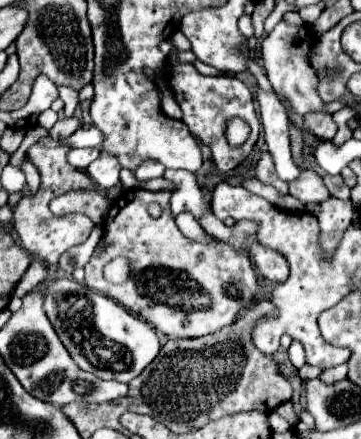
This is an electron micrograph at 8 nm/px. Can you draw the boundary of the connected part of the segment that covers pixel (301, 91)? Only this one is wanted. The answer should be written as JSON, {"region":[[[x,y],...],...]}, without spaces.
{"region":[[[283,20],[273,28],[273,32],[263,40],[263,48],[261,48],[267,78],[269,78],[271,86],[275,88],[275,92],[287,96],[293,112],[297,112],[301,116],[305,116],[307,112],[319,112],[319,110],[337,112],[345,107],[342,100],[334,101],[333,106],[329,106],[329,104],[323,104],[323,100],[317,96],[317,90],[315,90],[317,76],[313,74],[313,70],[307,62],[307,54],[309,54],[309,48],[313,44],[313,38],[309,34],[311,32],[305,30],[305,34],[301,38],[301,28],[289,26]]]}

